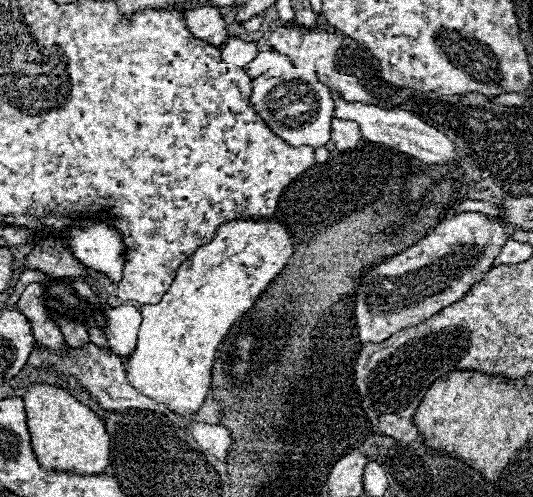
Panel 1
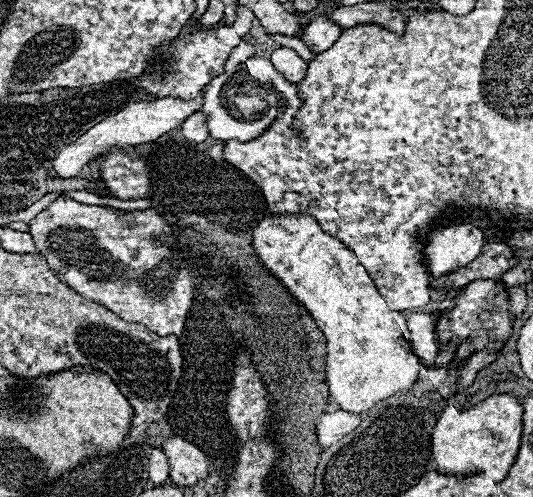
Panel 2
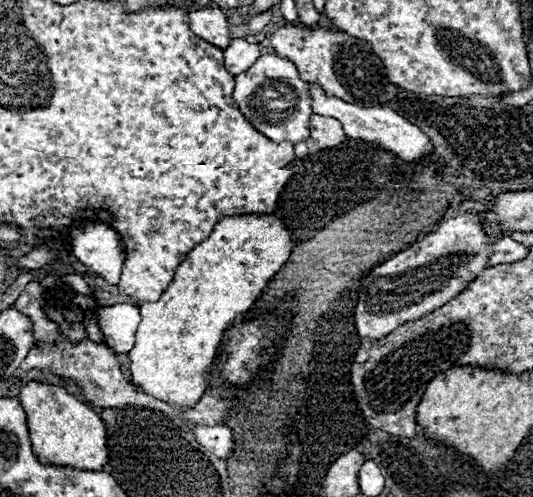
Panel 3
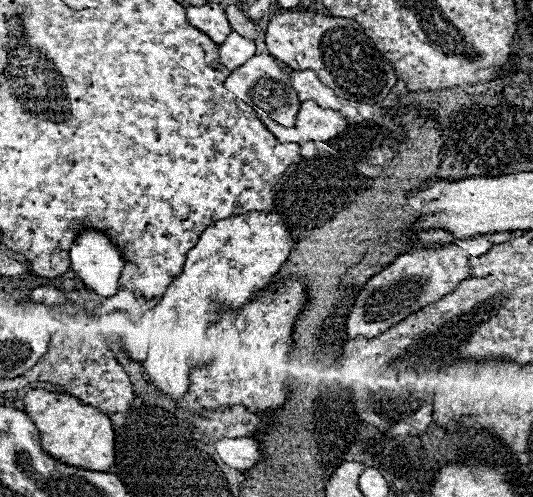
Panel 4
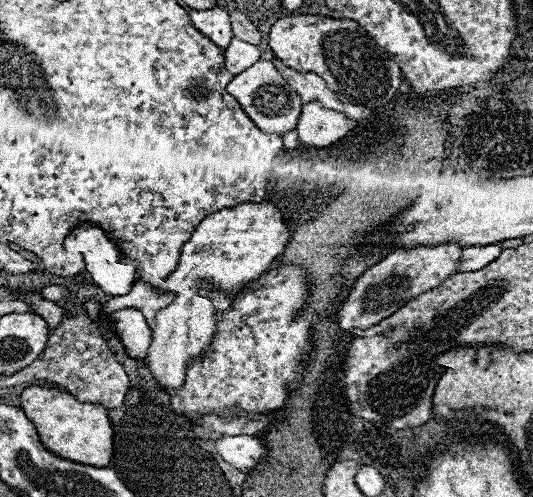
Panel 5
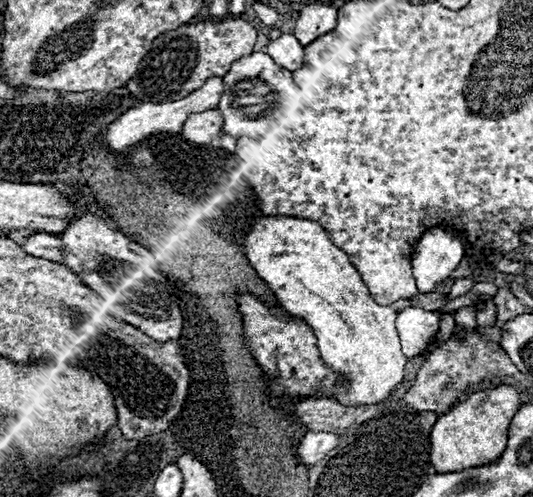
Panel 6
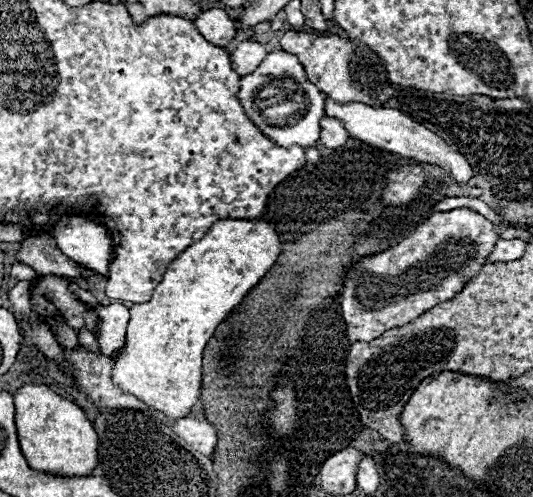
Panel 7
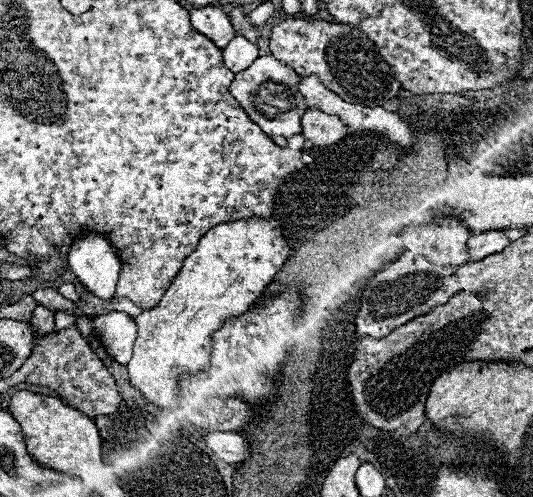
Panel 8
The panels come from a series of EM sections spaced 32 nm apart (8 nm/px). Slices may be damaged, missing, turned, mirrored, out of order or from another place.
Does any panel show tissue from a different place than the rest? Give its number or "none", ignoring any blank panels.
none

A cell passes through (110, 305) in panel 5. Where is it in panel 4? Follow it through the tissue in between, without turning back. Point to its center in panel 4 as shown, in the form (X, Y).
(126, 300)

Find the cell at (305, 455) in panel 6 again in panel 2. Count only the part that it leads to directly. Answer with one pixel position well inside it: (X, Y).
(331, 427)

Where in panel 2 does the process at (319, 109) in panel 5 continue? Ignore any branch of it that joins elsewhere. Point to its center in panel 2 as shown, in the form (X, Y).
(194, 130)

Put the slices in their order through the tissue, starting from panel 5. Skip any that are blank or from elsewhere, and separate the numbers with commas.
5, 4, 8, 6, 3, 1, 7, 2

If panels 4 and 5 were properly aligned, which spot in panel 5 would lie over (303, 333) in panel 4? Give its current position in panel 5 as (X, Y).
(314, 331)

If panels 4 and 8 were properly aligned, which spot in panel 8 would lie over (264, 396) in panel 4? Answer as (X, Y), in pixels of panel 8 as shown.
(259, 391)

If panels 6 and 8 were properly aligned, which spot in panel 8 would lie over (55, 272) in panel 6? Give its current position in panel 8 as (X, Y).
(479, 268)

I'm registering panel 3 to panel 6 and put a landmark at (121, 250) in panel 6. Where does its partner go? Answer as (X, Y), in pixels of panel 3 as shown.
(424, 255)

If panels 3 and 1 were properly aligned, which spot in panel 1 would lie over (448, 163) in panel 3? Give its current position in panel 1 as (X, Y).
(468, 165)

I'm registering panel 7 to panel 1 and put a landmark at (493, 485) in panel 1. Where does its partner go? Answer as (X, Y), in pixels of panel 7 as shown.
(482, 483)

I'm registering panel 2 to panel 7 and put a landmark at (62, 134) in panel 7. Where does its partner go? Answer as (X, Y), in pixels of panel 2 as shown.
(474, 141)

